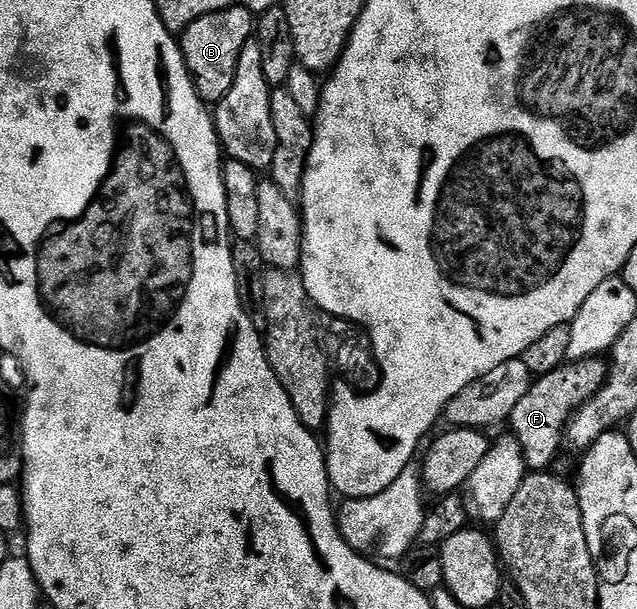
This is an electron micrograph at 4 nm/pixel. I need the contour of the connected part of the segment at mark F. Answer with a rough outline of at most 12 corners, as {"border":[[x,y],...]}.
{"border":[[575,360],[533,380],[508,426],[527,470],[549,468],[607,368]]}

